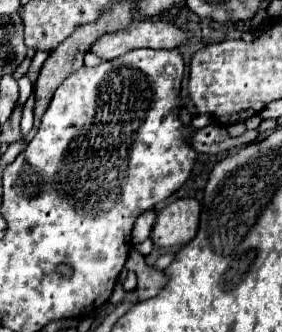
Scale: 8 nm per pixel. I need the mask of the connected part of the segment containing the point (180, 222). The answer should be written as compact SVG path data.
M177 199L167 205L151 231L153 243L161 247L183 247L195 235L199 227L201 205L197 199Z

